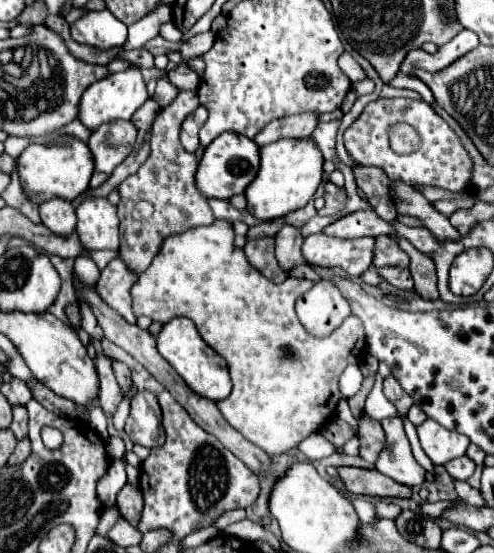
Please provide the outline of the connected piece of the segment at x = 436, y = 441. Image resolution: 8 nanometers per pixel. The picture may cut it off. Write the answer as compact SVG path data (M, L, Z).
M427 418L421 426L417 426L417 434L423 452L431 458L433 464L447 464L449 460L463 456L469 446L467 436L445 430L431 418Z

